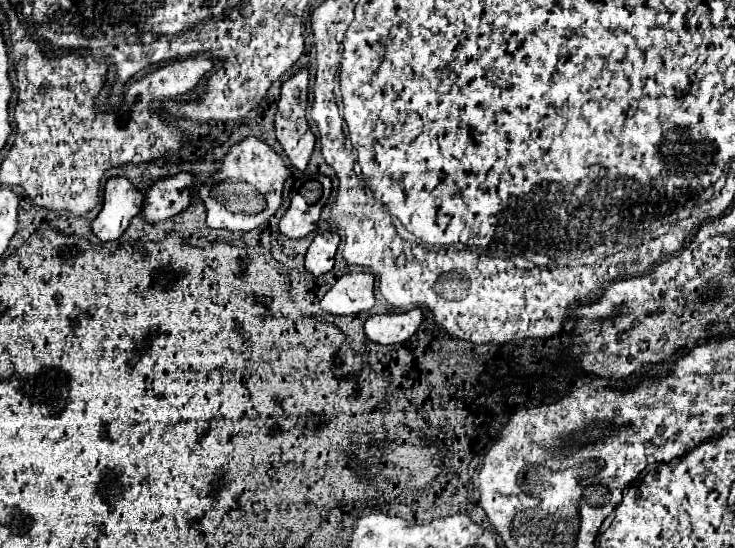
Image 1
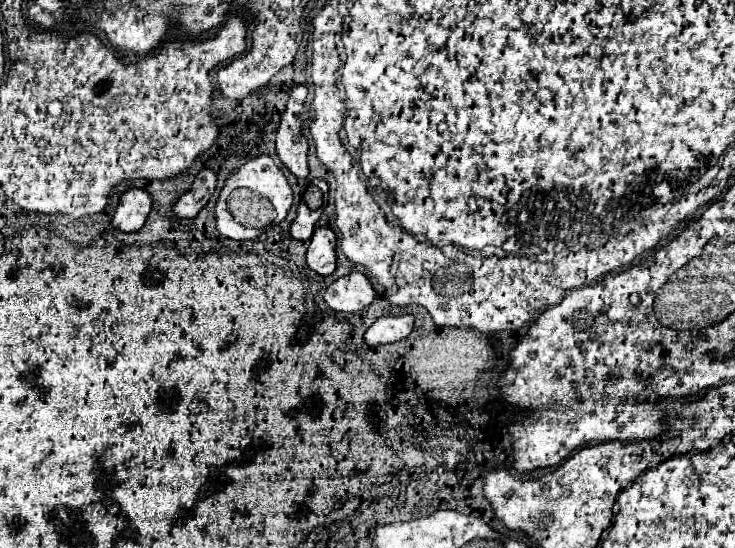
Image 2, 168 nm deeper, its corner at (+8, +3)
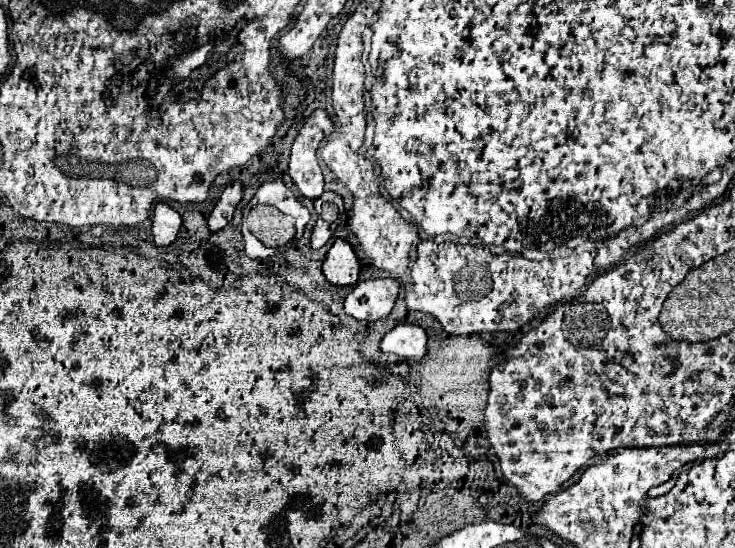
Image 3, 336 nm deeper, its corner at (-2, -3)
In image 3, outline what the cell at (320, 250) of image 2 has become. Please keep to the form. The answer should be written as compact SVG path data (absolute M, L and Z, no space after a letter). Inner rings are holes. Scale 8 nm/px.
M336 239L326 253L322 273L334 285L354 285L360 273L360 263L352 251L352 245L344 239Z

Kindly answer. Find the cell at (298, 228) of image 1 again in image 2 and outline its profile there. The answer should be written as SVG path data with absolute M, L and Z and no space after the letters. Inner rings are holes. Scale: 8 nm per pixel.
M300 203L298 207L298 217L294 219L294 223L290 225L290 235L298 241L308 241L316 229L316 223L320 219L322 211L312 211L306 207L306 203Z

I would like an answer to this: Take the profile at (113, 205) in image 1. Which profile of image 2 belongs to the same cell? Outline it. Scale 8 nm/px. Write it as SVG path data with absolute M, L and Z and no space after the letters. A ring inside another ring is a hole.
M130 189L122 195L120 205L114 213L112 225L124 233L136 233L144 227L150 209L152 209L152 197L144 189Z

